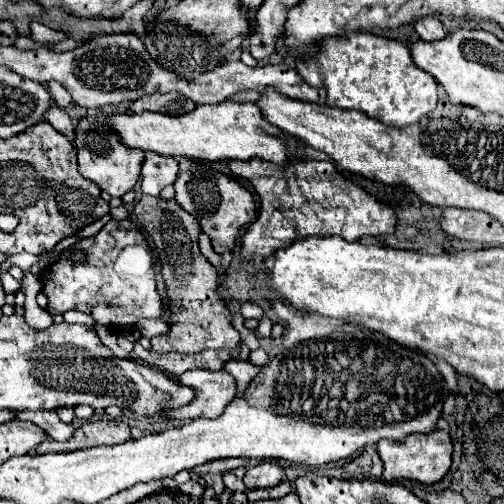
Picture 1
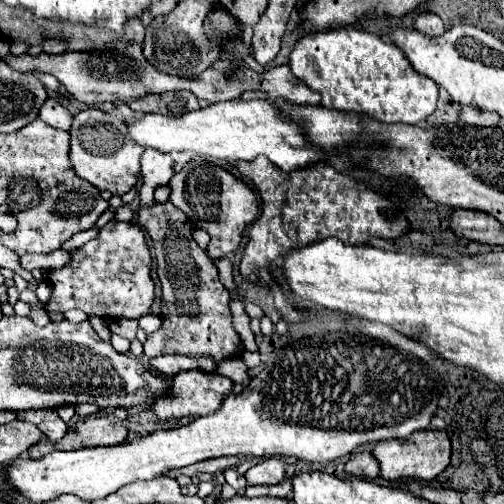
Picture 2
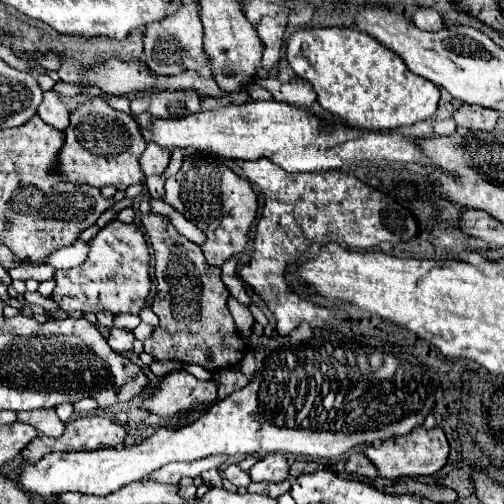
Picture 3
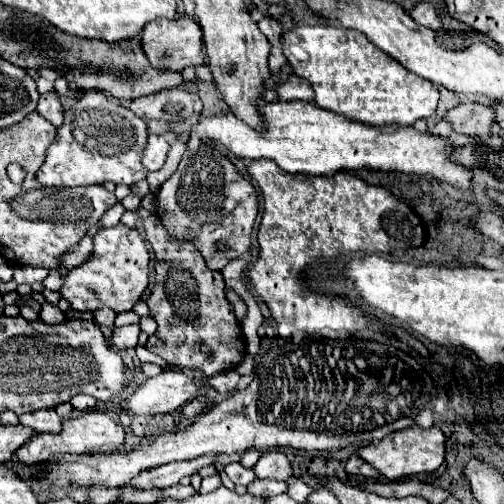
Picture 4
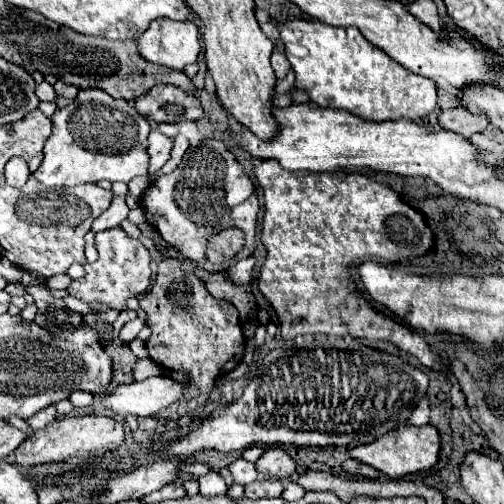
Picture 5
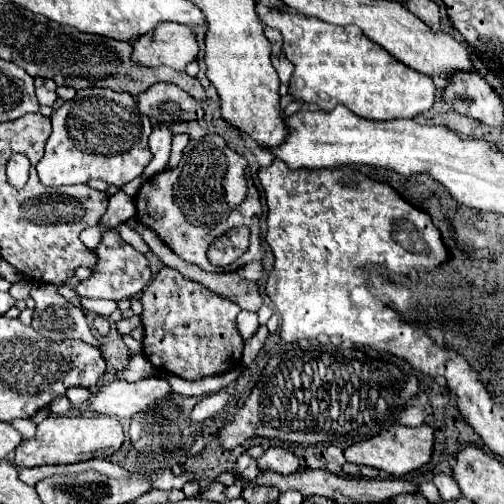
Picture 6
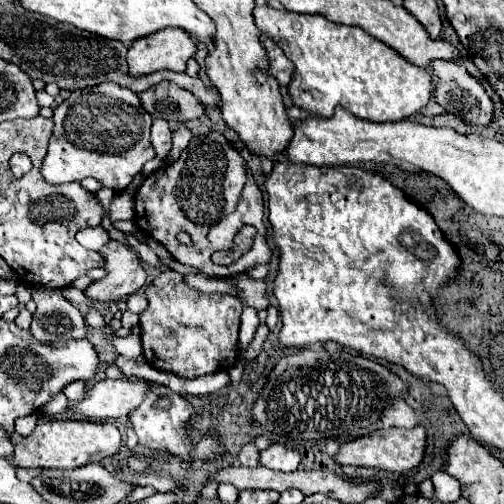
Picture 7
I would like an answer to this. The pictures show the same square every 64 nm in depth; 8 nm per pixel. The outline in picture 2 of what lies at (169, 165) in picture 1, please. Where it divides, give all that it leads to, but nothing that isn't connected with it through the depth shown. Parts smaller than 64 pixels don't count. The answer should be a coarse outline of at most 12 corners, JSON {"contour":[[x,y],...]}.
{"contour":[[154,148],[142,154],[140,200],[154,202],[154,190],[174,176],[174,160]]}

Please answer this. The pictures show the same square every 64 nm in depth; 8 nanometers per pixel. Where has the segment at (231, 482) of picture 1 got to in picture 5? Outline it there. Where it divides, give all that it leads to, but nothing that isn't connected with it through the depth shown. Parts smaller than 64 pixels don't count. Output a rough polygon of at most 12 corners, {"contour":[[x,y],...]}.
{"contour":[[238,458],[228,466],[236,484],[250,484],[258,478],[254,464]]}

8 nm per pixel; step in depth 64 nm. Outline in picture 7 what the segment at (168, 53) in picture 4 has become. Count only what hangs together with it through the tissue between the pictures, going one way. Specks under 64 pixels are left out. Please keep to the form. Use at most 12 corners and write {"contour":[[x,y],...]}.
{"contour":[[182,28],[134,40],[130,76],[184,72],[196,44]]}

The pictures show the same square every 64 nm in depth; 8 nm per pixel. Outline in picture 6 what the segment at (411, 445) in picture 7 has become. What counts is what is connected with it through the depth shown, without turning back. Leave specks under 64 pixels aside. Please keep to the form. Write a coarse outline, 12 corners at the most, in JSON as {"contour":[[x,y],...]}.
{"contour":[[398,424],[344,450],[400,476],[428,464],[434,428]]}

